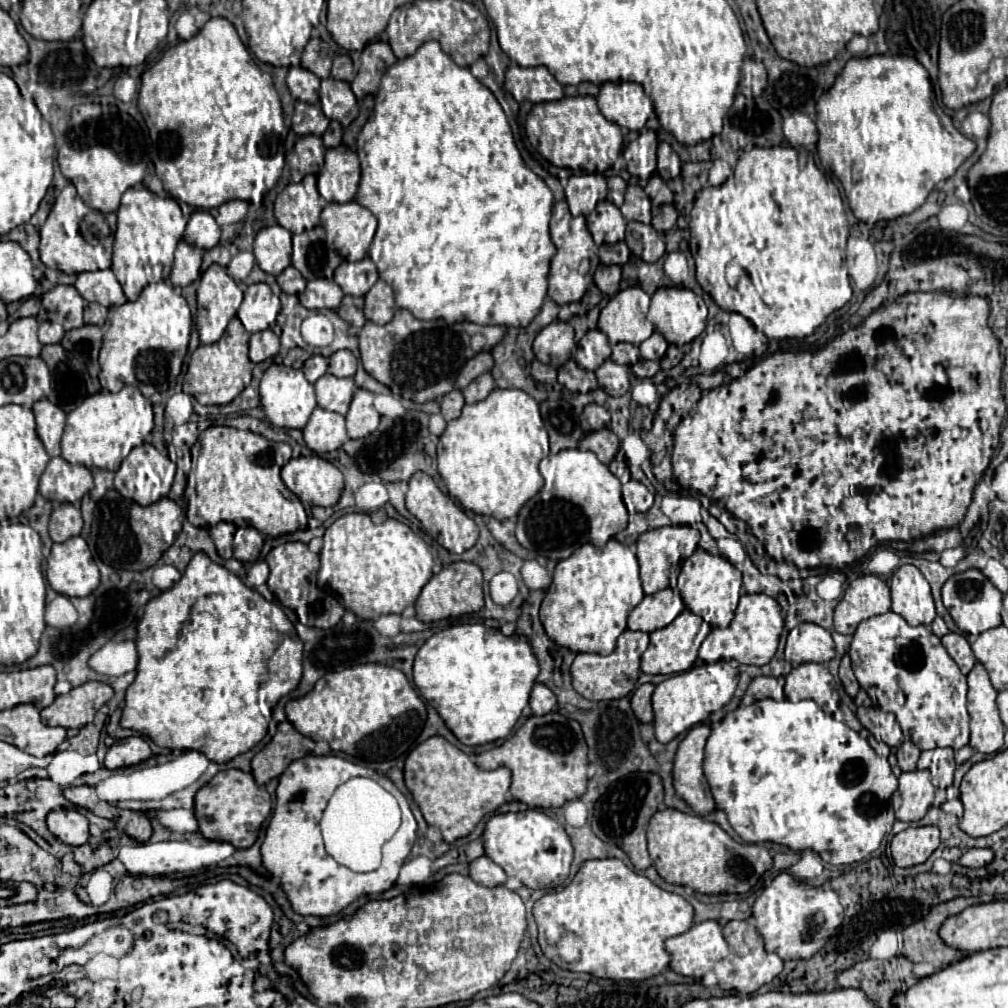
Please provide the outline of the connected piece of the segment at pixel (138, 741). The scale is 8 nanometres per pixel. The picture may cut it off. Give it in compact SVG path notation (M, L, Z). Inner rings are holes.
M130 736L124 740L116 740L104 758L104 766L108 770L118 770L118 768L126 768L126 766L134 766L146 758L150 758L152 750L148 746L148 742L140 736Z

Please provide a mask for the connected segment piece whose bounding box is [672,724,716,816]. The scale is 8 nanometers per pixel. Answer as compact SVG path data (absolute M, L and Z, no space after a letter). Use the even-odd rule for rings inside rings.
M698 724L694 726L686 738L680 742L676 758L674 758L674 788L680 798L688 802L688 806L698 814L698 816L708 816L710 812L716 810L714 798L708 798L708 788L704 780L704 746L710 736L710 726L708 724Z

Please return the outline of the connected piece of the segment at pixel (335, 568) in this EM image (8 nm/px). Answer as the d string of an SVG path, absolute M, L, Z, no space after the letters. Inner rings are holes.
M354 512L340 516L324 534L324 546L320 550L320 570L318 586L330 586L340 594L342 606L364 620L376 620L382 614L402 614L402 610L416 602L424 584L432 578L434 558L428 544L414 534L406 524L386 518L384 522L372 522L370 514Z

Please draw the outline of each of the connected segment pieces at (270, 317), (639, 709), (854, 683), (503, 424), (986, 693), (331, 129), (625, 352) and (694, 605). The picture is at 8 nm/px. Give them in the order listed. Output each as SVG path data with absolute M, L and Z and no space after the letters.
M252 284L244 292L244 302L238 308L238 318L248 332L268 330L280 312L280 298L268 284Z
M642 684L632 694L632 710L640 722L652 722L654 720L654 710L652 710L654 688L656 688L654 684Z
M844 654L844 656L842 656L842 662L840 662L838 674L846 692L848 692L848 696L852 696L852 698L854 698L854 696L856 696L856 692L860 690L860 686L858 686L858 680L856 680L854 672L852 672L850 656L848 656L848 654Z
M496 388L488 398L464 406L462 416L448 422L438 440L438 472L448 492L466 510L506 520L544 486L538 464L549 452L538 402L524 390Z
M978 662L968 674L968 712L970 712L970 746L982 754L994 754L1004 746L1004 726L998 716L996 690L990 684L986 668Z
M332 120L330 126L328 126L328 130L324 132L322 140L324 140L324 146L326 146L326 148L340 146L340 144L342 144L342 126L340 126L336 120Z
M620 342L616 346L612 346L612 356L610 358L618 364L631 366L640 360L639 347L634 344Z
M698 548L684 564L680 566L678 575L678 590L688 610L702 616L712 628L726 628L732 618L734 610L741 596L742 574L736 566L726 562L722 556L712 556L706 550Z

